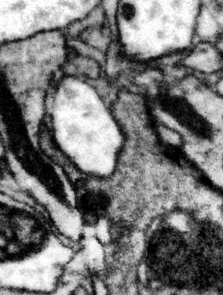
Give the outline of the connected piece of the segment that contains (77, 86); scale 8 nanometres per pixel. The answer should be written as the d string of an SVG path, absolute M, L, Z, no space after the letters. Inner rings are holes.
M64 77L52 97L50 117L56 145L82 173L100 179L112 177L120 149L124 147L124 133L90 83L78 77Z

